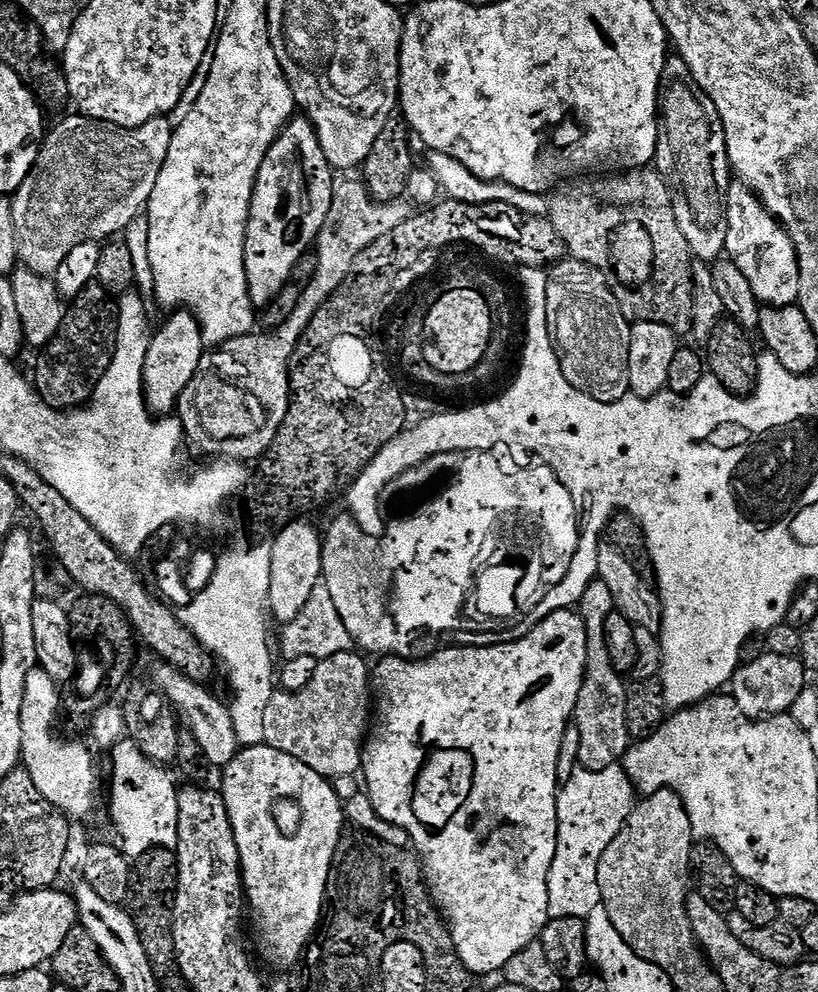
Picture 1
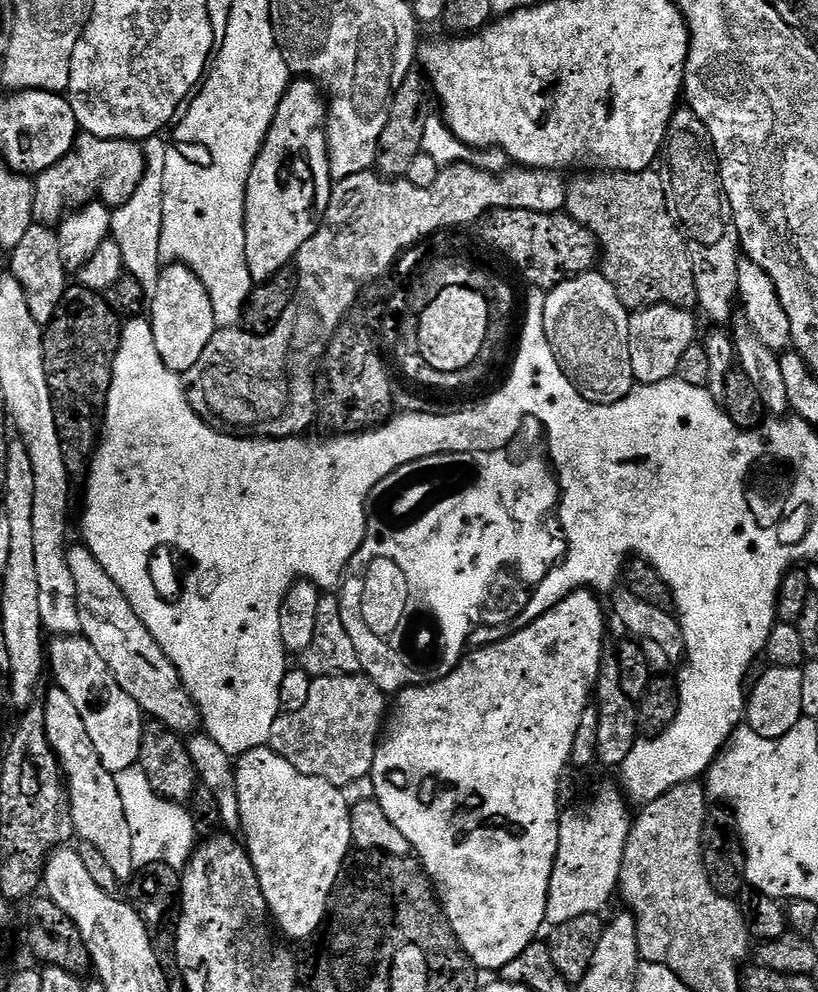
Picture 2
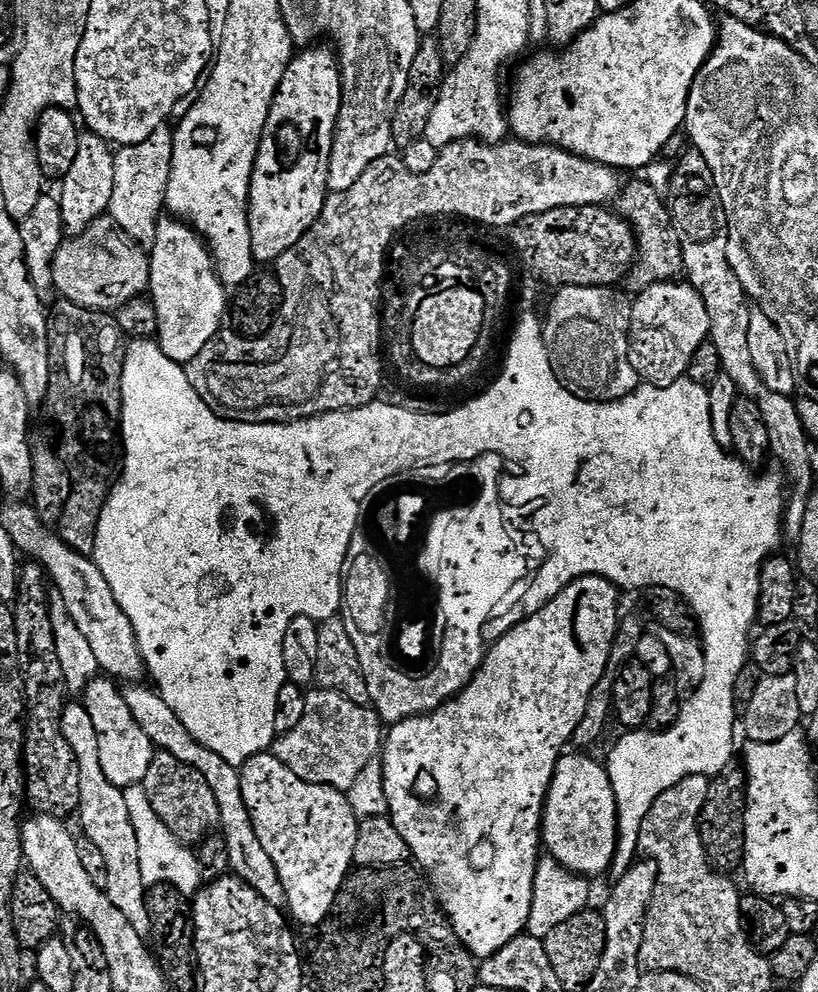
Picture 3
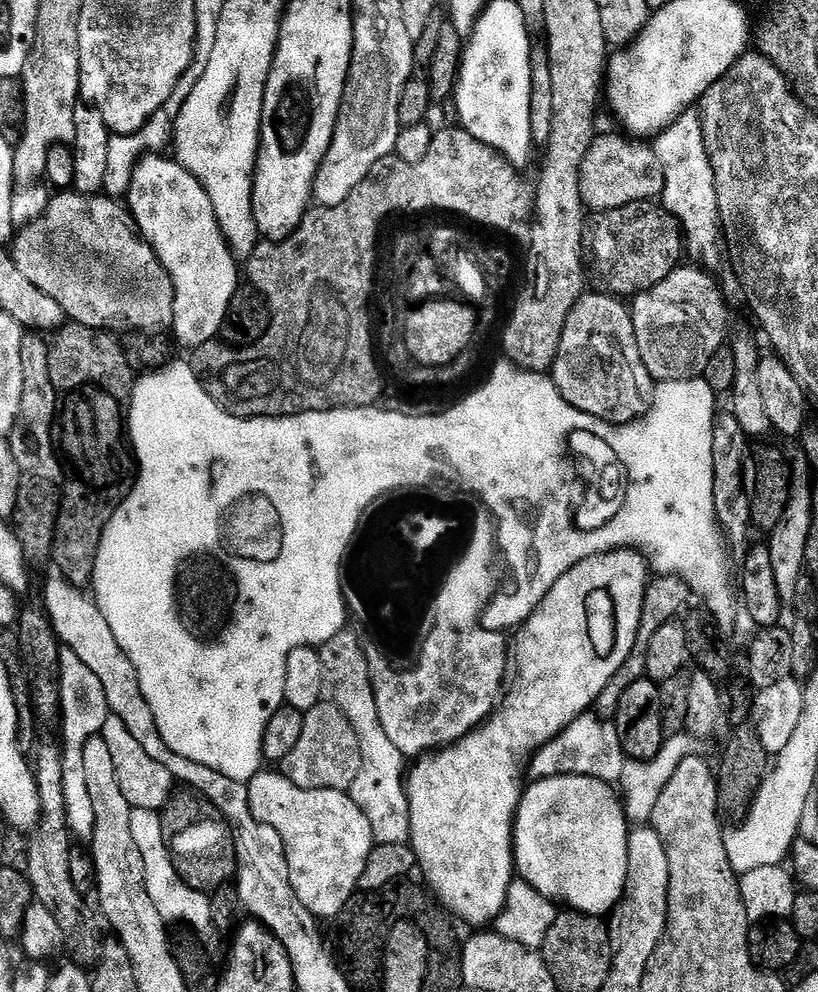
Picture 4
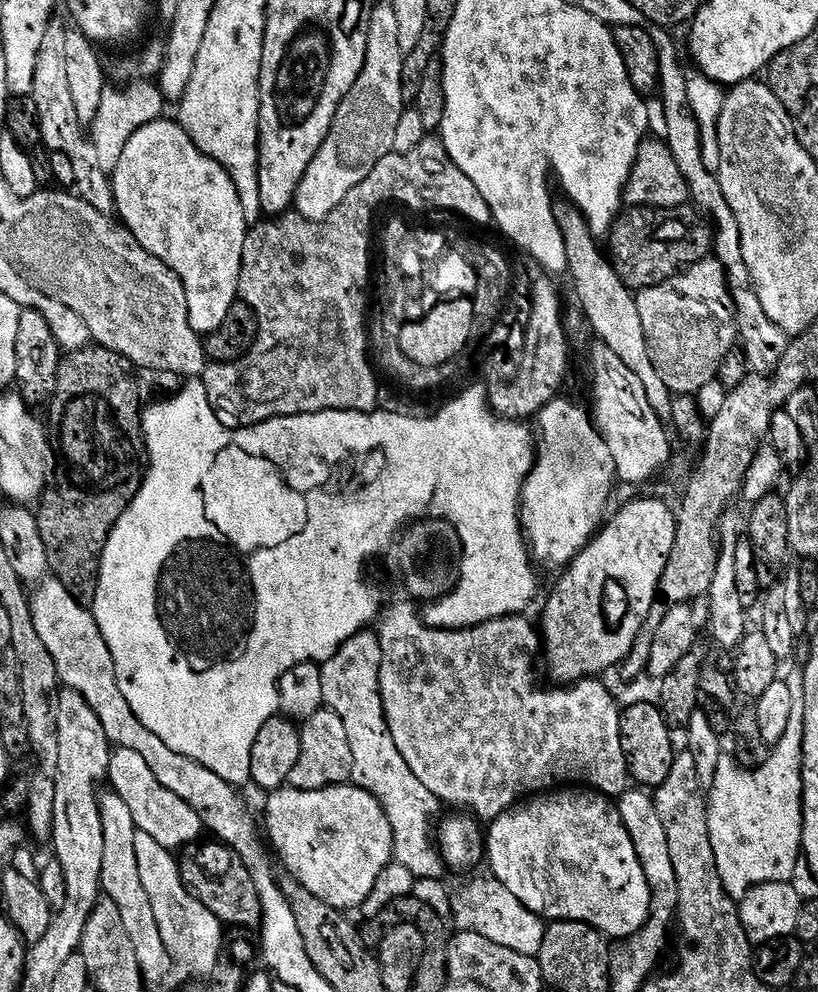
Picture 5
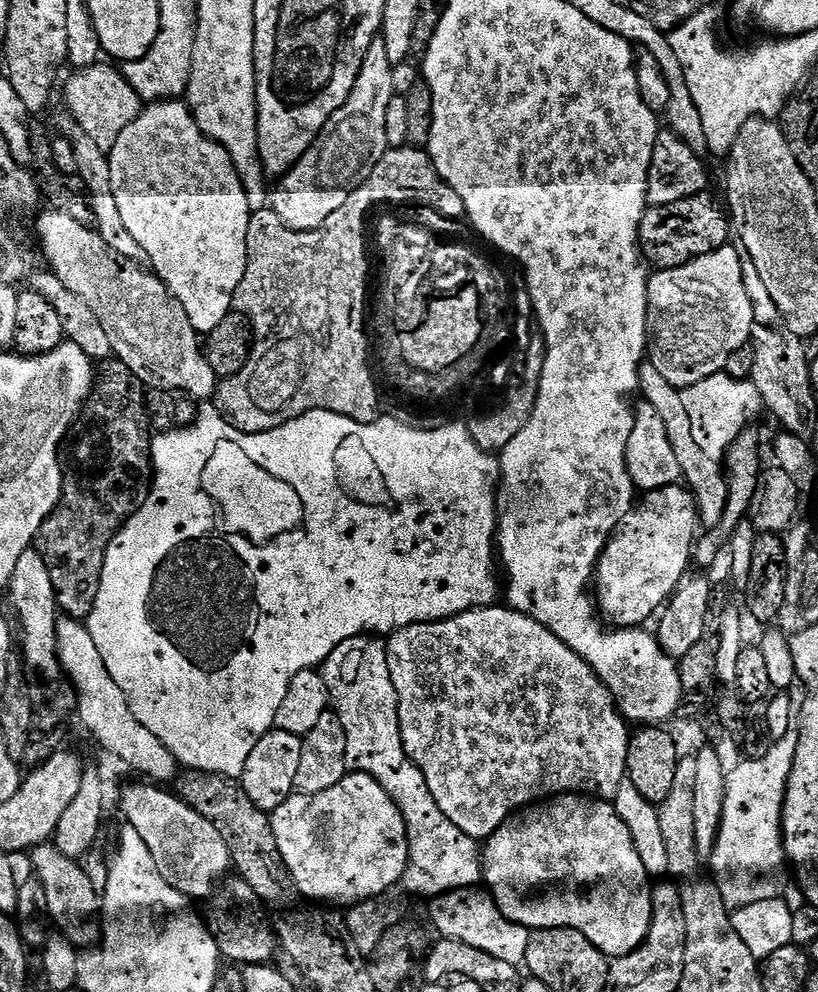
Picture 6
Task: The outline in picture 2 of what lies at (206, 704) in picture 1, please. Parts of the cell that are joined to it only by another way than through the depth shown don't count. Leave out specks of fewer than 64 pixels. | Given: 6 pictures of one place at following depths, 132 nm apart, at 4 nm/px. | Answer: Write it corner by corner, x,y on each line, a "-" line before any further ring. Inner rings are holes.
77,542
76,545
73,543
67,549
67,554
70,571
74,576
74,585
77,586
81,635
94,646
102,660
110,667
110,672
114,675
118,686
130,695
130,698
133,698
141,712
172,731
185,734
184,732
191,728
192,721
194,724
199,719
199,712
196,704
189,698
188,692
181,686
177,668
170,662
162,648
158,646
158,642
154,641
154,636
150,634
150,630
146,629
142,618
138,614
134,614
130,602
126,602
126,598
122,594
122,590
118,590
114,578
110,578
110,574
106,574
106,570
102,570
102,562
98,562
98,558
94,558
94,554
80,542

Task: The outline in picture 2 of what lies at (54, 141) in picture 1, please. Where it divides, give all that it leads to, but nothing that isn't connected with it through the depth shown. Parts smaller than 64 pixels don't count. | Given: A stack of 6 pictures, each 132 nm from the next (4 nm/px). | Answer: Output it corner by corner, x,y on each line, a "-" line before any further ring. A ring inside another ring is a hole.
80,134
61,161
35,177
32,185
33,217
43,225
56,226
69,211
68,204
83,206
97,197
109,206
124,204
141,182
144,167
144,149
137,141
100,140
96,136

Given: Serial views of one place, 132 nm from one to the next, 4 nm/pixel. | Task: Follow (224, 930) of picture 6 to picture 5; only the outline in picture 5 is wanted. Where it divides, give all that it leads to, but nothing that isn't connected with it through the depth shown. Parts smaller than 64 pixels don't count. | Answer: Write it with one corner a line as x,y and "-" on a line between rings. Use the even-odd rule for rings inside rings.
200,842
189,847
179,857
180,877
186,886
186,890
194,899
202,902
202,906
206,910
210,910
210,914
217,916
221,925
231,926
236,930
259,929
264,918
262,902
258,898
254,878
250,878
250,874
240,860
239,854
226,844
219,842
204,843

